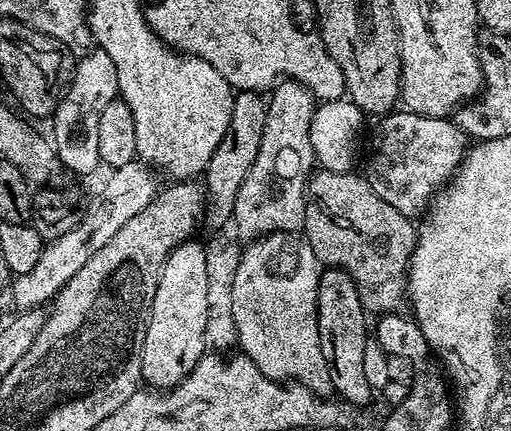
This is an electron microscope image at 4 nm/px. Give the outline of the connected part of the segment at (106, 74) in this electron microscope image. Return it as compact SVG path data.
M92 49L82 55L78 62L79 67L75 70L75 79L72 80L67 95L64 98L62 95L61 101L55 107L53 141L58 149L64 171L91 174L101 166L97 152L97 124L101 121L101 112L105 109L105 104L109 104L117 97L119 85L117 68L113 68L113 60L109 60L109 56L103 50Z

